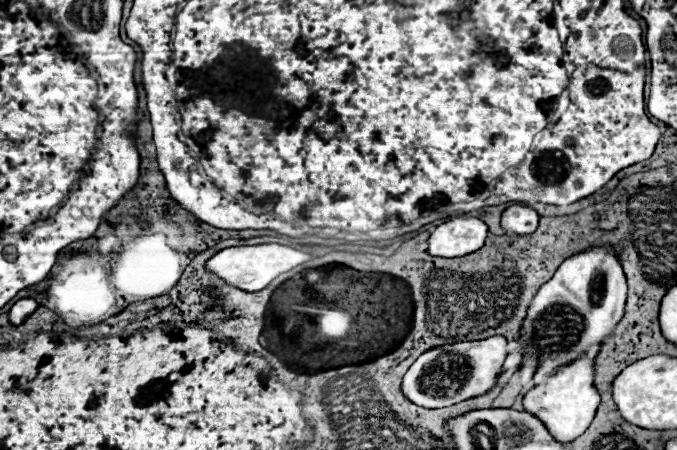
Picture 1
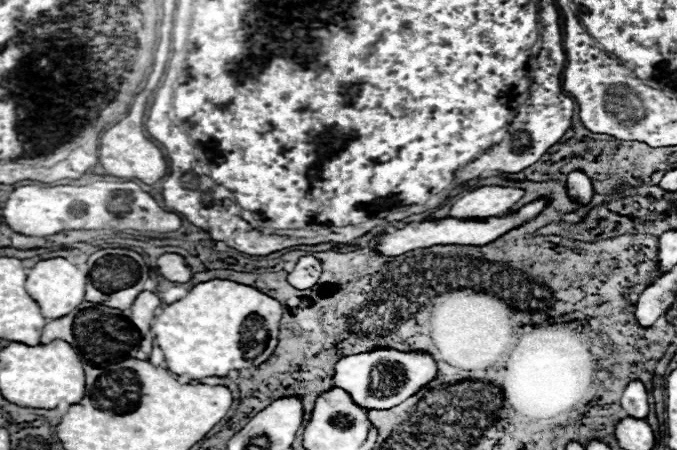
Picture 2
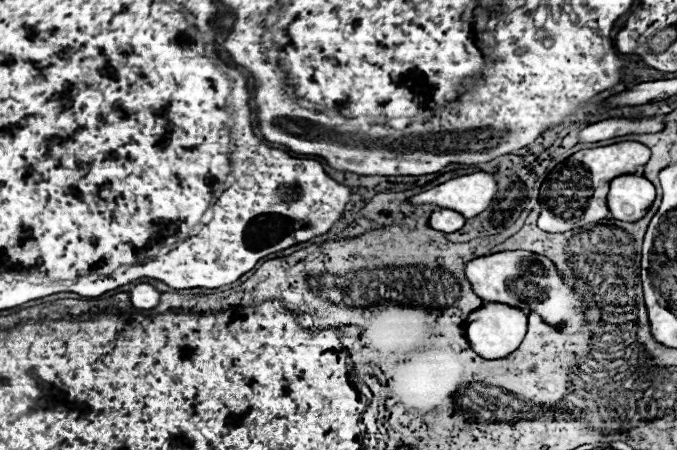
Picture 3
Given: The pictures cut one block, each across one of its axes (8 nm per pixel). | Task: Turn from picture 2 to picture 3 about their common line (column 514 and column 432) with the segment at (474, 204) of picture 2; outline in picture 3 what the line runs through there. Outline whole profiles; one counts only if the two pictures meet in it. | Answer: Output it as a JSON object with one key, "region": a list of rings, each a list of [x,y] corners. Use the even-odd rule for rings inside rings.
{"region":[[[474,172],[466,176],[452,178],[440,186],[434,186],[422,194],[410,198],[412,204],[434,204],[438,208],[452,208],[466,218],[478,216],[492,204],[498,192],[498,184],[494,174],[490,172]]]}

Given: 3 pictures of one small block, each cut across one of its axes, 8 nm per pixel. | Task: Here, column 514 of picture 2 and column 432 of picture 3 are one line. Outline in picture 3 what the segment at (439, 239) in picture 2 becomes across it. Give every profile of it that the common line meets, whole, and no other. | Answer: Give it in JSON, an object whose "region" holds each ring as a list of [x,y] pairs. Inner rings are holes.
{"region":[[[436,208],[430,216],[430,226],[444,234],[460,230],[464,226],[464,222],[466,222],[466,218],[460,216],[460,212],[452,212],[452,208]]]}

